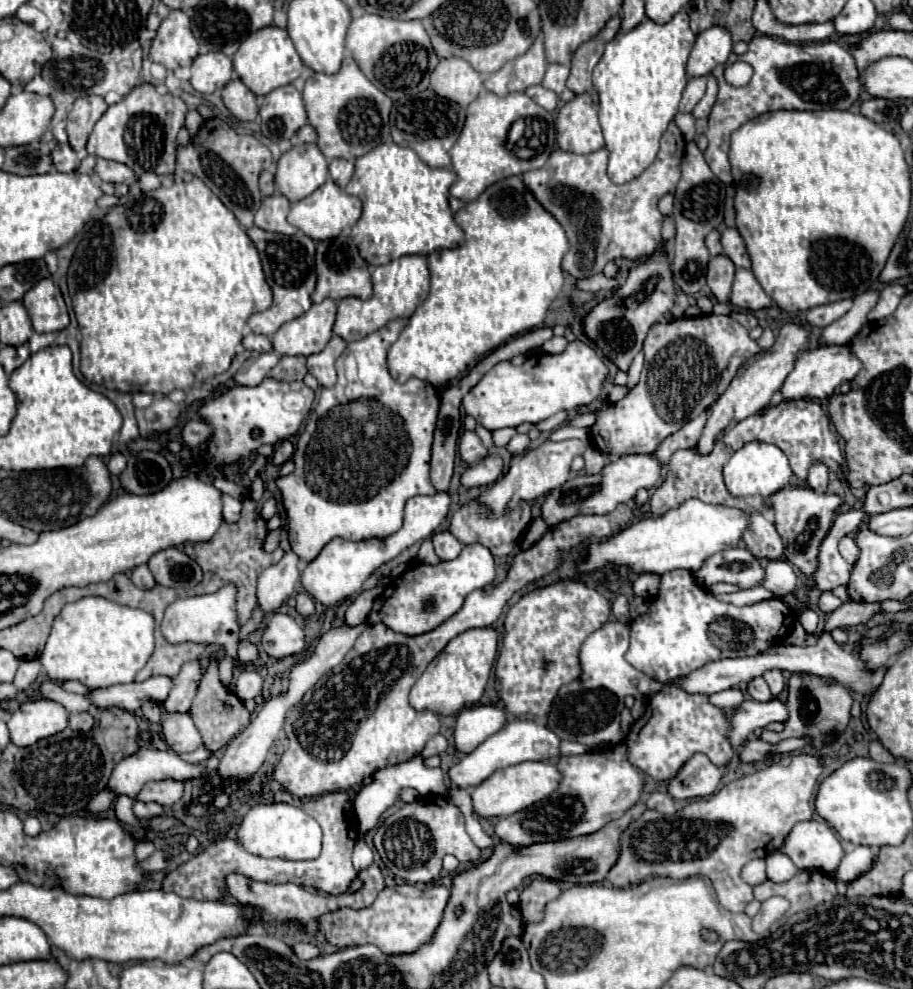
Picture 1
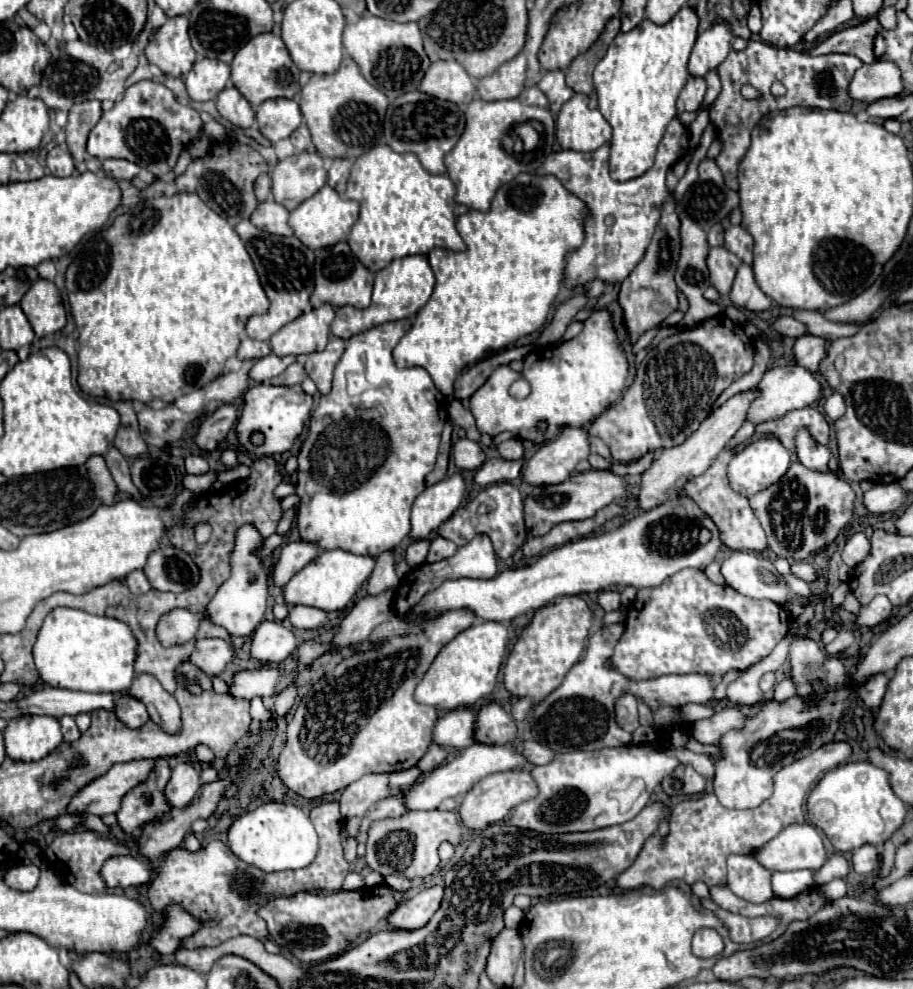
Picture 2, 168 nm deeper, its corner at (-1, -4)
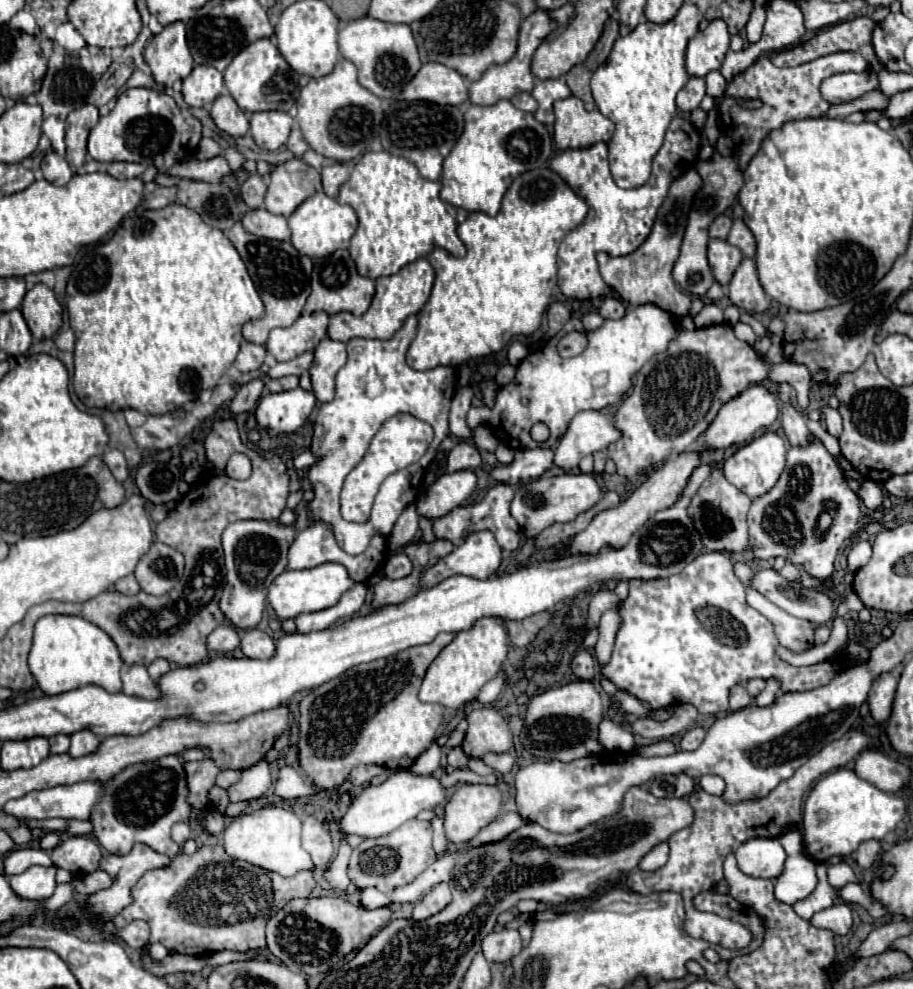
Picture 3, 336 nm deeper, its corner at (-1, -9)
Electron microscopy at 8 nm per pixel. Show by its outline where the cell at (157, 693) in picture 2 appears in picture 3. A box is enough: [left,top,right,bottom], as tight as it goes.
[121,664,159,700]

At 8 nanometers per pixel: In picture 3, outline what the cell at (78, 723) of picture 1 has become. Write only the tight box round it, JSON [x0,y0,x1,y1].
[49,734,69,754]

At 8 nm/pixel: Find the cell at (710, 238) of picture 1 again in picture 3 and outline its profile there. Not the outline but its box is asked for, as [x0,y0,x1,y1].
[709,214,733,240]

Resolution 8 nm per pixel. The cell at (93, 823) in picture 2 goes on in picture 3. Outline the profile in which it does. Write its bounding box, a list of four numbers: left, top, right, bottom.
[26,818,67,832]

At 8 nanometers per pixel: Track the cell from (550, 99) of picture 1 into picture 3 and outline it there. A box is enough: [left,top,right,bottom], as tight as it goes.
[511,92,537,112]

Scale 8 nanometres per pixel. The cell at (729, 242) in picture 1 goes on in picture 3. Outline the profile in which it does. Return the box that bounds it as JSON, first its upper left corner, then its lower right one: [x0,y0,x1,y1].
[727,218,755,258]

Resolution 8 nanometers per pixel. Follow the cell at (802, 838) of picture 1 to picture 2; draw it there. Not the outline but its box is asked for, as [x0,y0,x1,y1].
[753,823,829,871]

